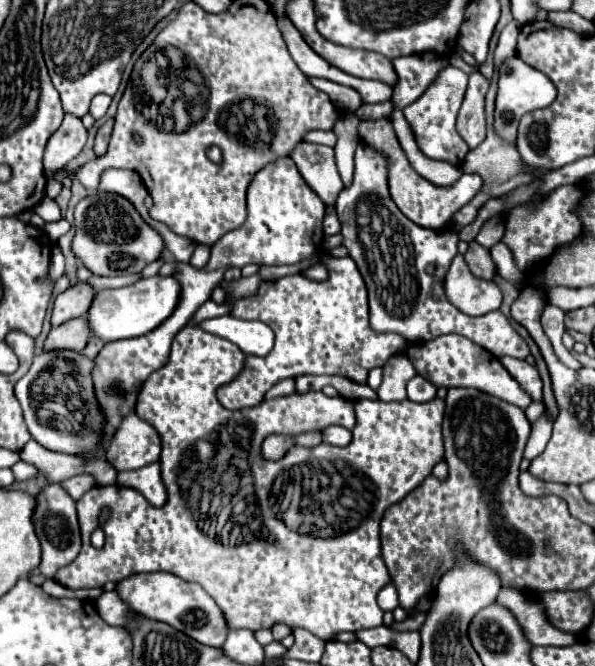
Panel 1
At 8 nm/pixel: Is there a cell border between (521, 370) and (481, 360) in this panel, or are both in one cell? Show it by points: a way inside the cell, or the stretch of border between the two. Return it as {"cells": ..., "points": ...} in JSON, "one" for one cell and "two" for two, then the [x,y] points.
{"cells":"two","points":[[499,358],[503,367],[521,384],[522,390],[525,390],[526,394],[530,395],[532,402]]}

